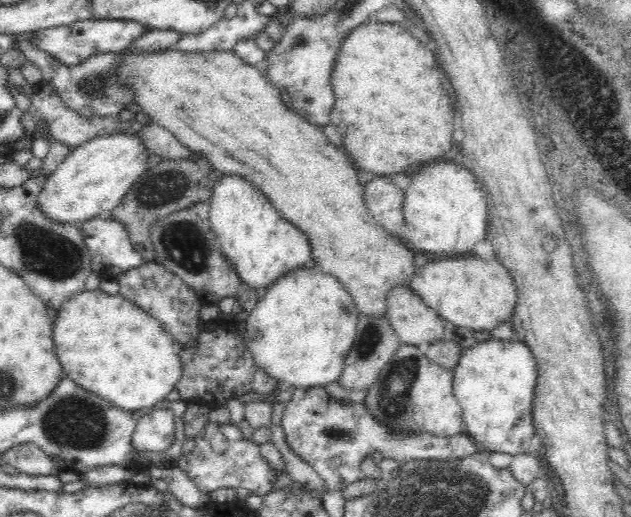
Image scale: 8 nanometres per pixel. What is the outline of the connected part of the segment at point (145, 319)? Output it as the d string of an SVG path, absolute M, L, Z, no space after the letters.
M101 289L83 290L63 302L52 327L56 354L65 378L81 388L94 392L113 406L126 411L156 407L167 394L175 390L181 379L183 364L176 341L162 328L162 324L119 293L109 295Z

